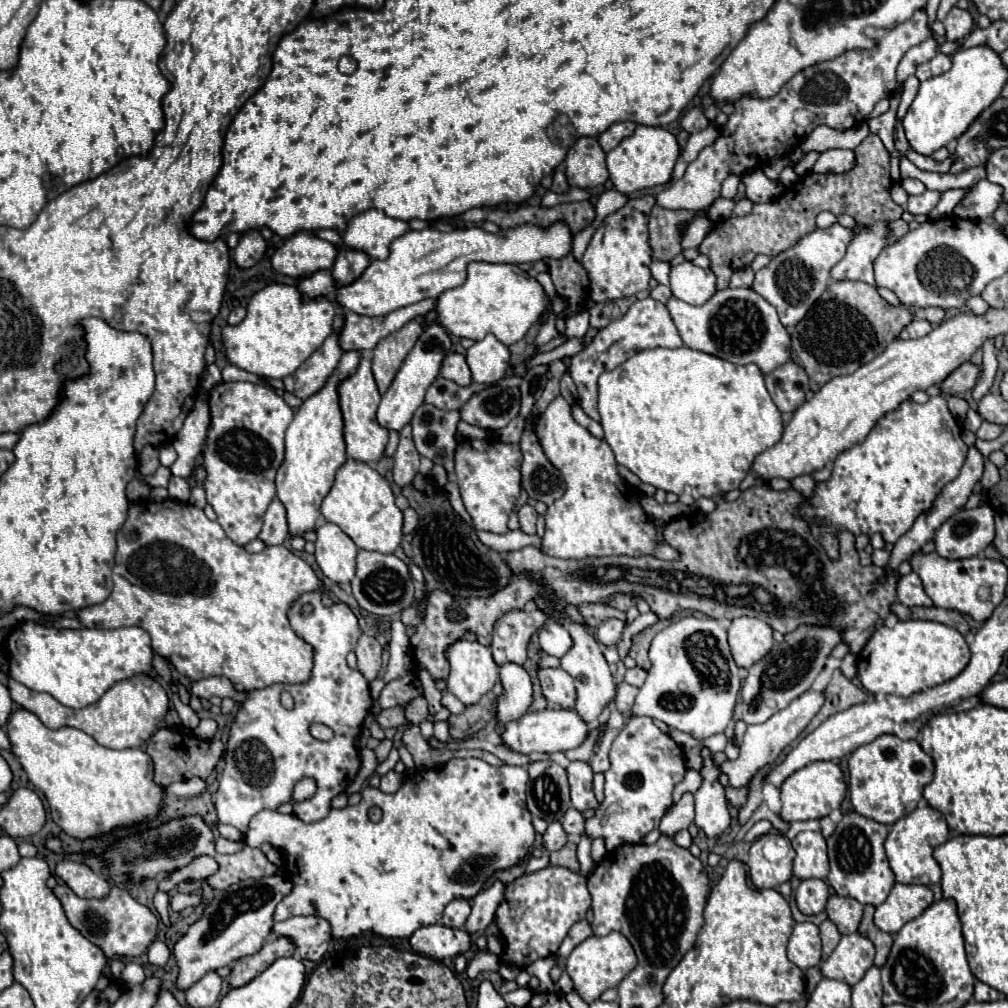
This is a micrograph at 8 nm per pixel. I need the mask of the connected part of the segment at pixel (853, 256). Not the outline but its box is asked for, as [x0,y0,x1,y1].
[830,221,888,285]

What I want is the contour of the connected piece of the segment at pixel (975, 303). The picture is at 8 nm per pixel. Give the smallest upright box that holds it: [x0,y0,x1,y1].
[966,297,990,315]

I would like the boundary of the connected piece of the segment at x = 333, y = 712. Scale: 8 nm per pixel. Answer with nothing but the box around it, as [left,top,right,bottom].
[192,593,372,835]

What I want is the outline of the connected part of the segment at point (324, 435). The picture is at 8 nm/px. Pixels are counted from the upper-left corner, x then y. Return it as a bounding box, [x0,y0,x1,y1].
[276,351,360,537]

